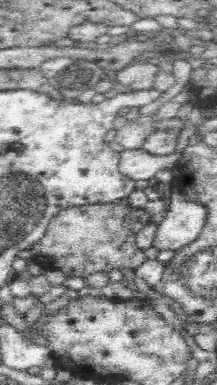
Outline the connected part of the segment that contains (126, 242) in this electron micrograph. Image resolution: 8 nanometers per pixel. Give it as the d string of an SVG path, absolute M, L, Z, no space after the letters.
M129 197L107 204L83 205L62 210L51 220L47 234L35 243L29 251L32 259L45 266L54 266L61 270L65 277L79 277L87 279L95 272L111 274L113 268L117 270L137 270L146 260L145 249L138 243L140 230L151 222L153 215L143 207L134 207L129 202Z

